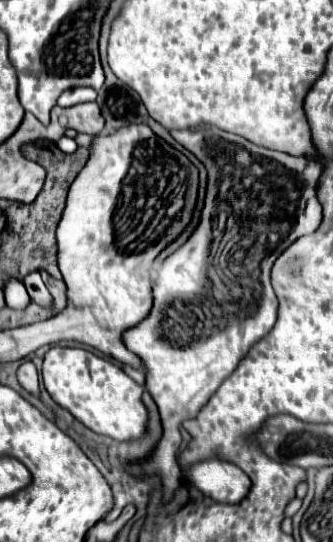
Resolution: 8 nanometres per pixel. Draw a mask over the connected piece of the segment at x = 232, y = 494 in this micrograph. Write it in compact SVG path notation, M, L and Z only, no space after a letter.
M204 460L190 470L182 470L184 478L190 478L192 484L204 492L206 496L212 496L216 502L234 504L248 496L252 480L242 472L238 466L222 460Z

